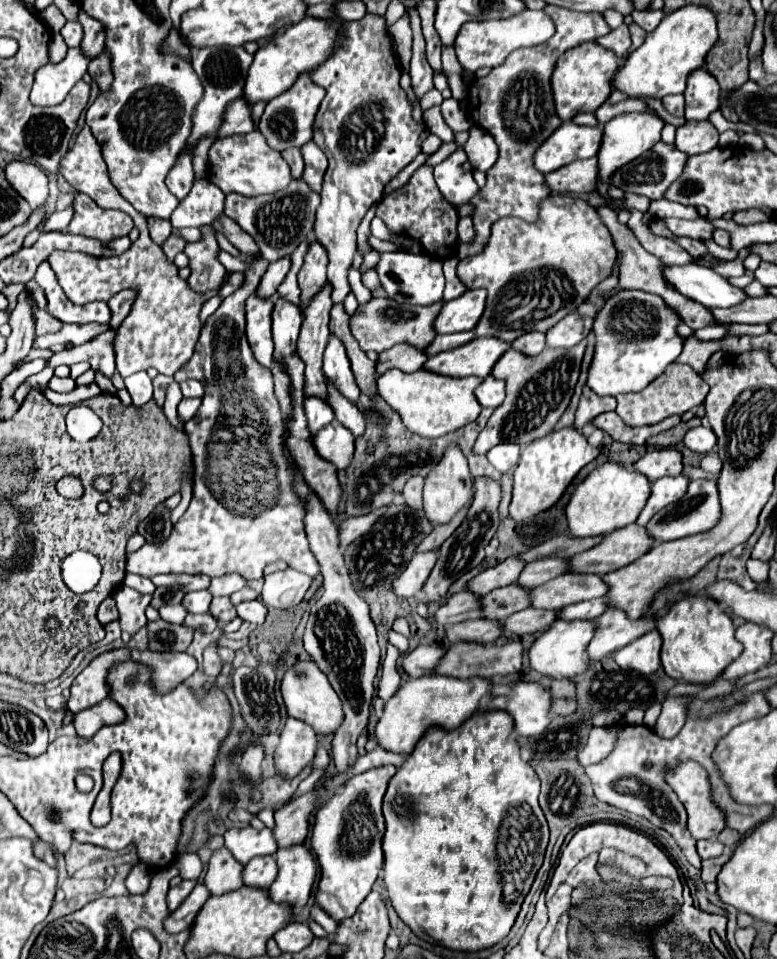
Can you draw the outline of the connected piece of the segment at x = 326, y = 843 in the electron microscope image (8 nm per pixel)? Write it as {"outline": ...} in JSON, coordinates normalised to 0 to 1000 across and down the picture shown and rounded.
{"outline":[[[490,799],[454,809],[405,851],[400,880],[413,903],[413,918],[405,936],[431,961],[452,957],[459,951],[488,913],[493,903],[490,874],[495,865],[490,836],[508,805],[508,799]]]}

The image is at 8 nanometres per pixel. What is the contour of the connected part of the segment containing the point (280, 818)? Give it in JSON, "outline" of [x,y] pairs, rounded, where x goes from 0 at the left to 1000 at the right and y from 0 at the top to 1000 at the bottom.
{"outline":[[[405,824],[380,832],[377,836],[369,836],[354,845],[354,874],[359,878],[359,884],[385,880],[395,874],[398,868],[398,853],[405,845],[411,828]]]}

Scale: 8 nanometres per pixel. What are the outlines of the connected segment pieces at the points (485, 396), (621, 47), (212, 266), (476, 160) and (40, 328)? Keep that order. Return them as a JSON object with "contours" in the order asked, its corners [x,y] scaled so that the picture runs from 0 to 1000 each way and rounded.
{"contours":[[[[634,392],[624,394],[619,403],[611,407],[611,413],[619,423],[632,423],[640,425],[650,417],[650,398],[640,396]]],[[[799,25],[799,27],[797,27],[797,29],[792,29],[792,31],[786,31],[781,38],[768,40],[768,44],[771,44],[776,50],[789,52],[797,60],[799,60],[799,58],[810,52],[810,48],[812,48],[810,31],[807,31],[807,27],[804,27],[804,25]]],[[[261,236],[261,250],[259,252],[243,252],[238,257],[238,265],[243,269],[246,288],[241,290],[243,298],[251,300],[251,304],[269,304],[277,302],[287,294],[290,279],[279,271],[282,257],[277,252],[277,242],[272,236]]],[[[609,131],[604,136],[604,140],[606,142],[604,142],[601,150],[596,152],[596,156],[601,158],[601,165],[604,165],[607,175],[619,177],[619,179],[627,179],[637,171],[637,167],[642,163],[642,156],[634,150],[637,146],[632,144],[629,138],[624,138],[616,131]]],[[[42,321],[42,330],[45,330],[45,348],[48,350],[55,350],[55,348],[63,348],[63,346],[73,346],[79,344],[79,336],[73,332],[68,332],[66,327],[60,327],[60,323],[53,323],[53,321]]]]}

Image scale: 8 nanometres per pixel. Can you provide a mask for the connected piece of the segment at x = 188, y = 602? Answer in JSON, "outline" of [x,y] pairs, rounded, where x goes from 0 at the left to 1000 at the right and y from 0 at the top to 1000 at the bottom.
{"outline":[[[254,615],[254,617],[243,617],[238,624],[236,624],[236,632],[246,638],[246,640],[261,640],[269,636],[269,630],[272,630],[272,619],[269,615]]]}

